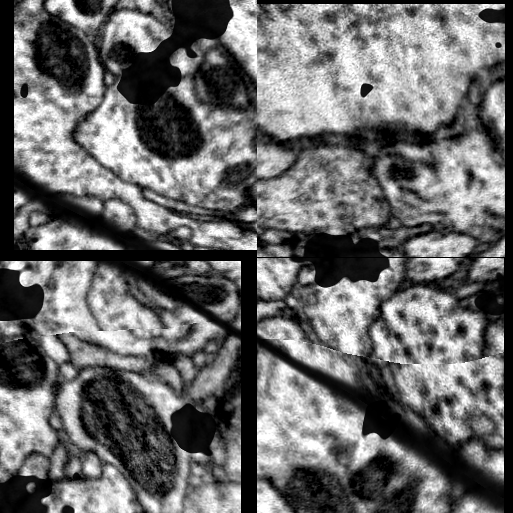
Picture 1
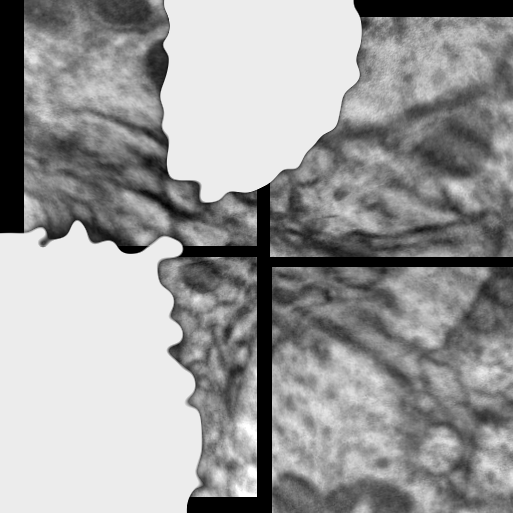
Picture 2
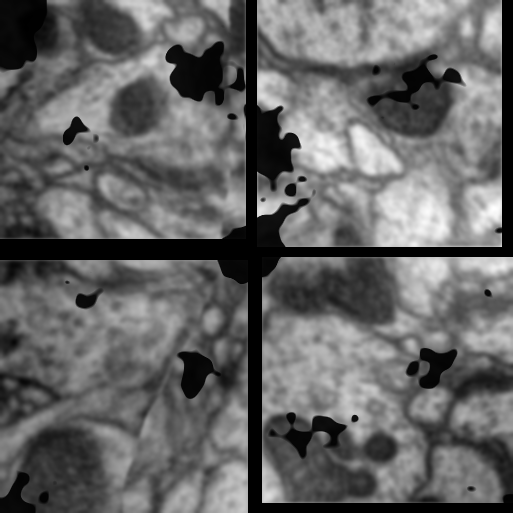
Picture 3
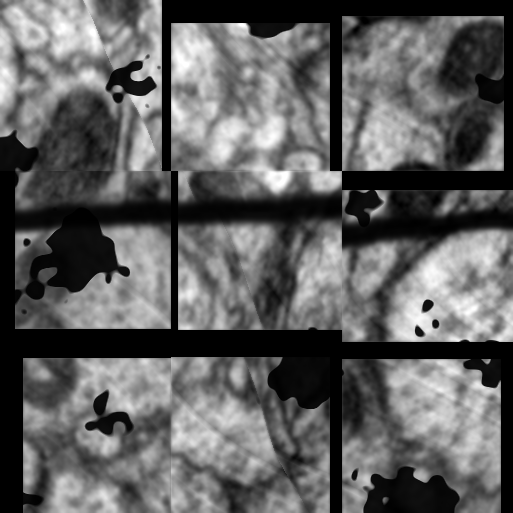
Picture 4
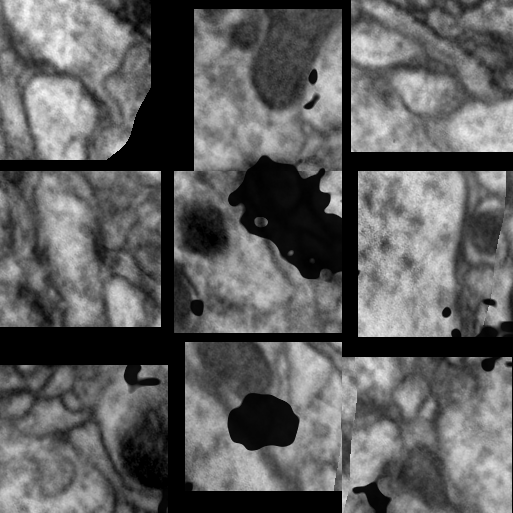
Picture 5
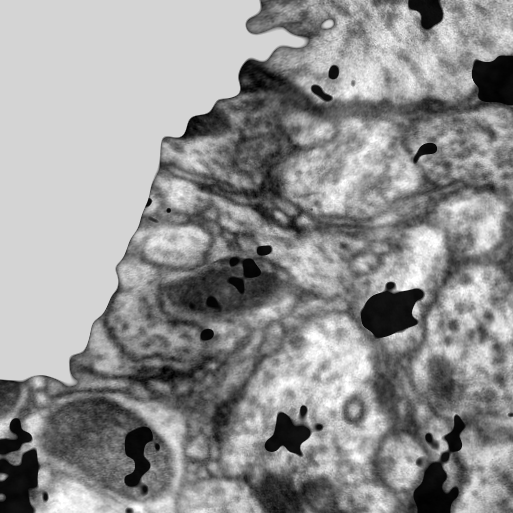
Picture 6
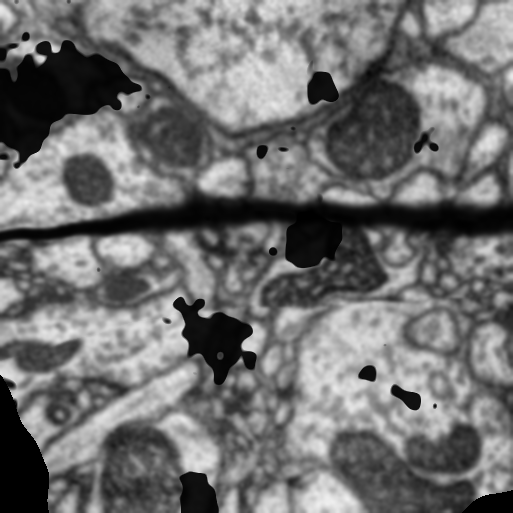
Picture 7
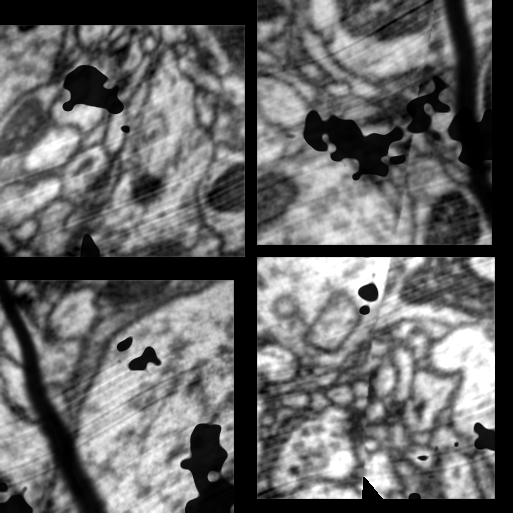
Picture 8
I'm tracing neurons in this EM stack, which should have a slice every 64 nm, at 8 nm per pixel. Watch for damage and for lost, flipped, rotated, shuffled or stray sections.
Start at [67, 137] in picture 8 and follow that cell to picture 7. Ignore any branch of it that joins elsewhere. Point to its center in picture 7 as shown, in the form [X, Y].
[122, 248]

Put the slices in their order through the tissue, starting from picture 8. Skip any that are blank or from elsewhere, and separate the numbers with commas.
8, 7, 3, 5, 2, 4, 1, 6

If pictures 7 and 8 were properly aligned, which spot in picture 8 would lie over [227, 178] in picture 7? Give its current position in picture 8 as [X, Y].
[71, 320]

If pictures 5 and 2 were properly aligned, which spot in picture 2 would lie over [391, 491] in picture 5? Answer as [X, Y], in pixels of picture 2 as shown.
[366, 297]

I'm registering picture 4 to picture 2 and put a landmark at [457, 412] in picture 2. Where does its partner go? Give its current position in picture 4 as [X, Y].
[133, 464]

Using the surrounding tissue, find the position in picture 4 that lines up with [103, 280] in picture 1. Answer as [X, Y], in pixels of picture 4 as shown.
[178, 149]

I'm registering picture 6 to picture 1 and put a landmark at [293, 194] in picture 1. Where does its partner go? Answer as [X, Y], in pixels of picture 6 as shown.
[322, 169]

